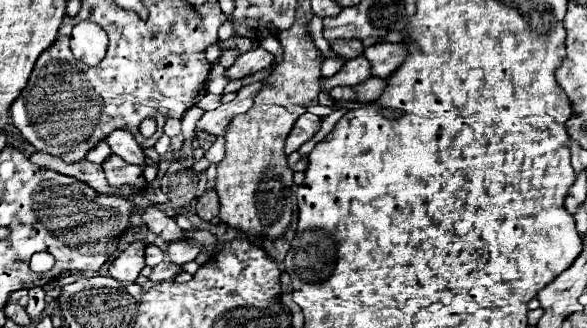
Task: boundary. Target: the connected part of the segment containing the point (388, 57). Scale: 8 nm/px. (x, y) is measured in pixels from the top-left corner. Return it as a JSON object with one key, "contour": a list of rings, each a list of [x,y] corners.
{"contour":[[[377,43],[365,47],[363,53],[371,61],[375,77],[389,77],[409,55],[407,43]]]}

